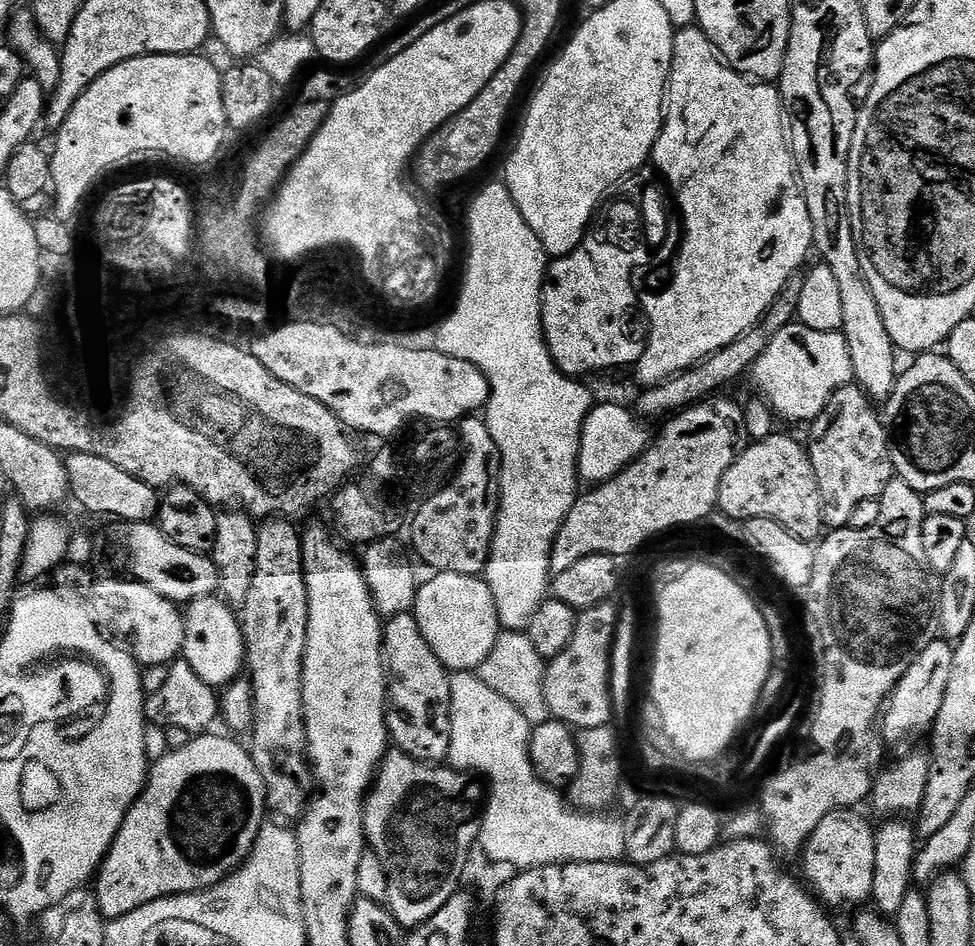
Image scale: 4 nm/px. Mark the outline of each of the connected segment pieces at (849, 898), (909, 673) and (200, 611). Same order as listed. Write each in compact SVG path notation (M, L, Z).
M839 808L837 812L826 814L826 818L822 818L818 826L814 826L808 839L804 841L803 879L818 897L819 903L829 909L844 908L847 904L860 904L872 895L876 828L858 813L856 810Z
M947 639L932 640L930 646L926 646L926 650L922 650L922 654L918 654L918 658L913 660L910 670L906 670L882 709L884 736L890 743L904 744L915 736L927 737L931 733L938 718L938 710L942 708L946 682L950 682L953 651L953 645Z
M219 595L193 600L183 609L186 638L182 659L211 688L223 690L245 671L246 653L239 615Z

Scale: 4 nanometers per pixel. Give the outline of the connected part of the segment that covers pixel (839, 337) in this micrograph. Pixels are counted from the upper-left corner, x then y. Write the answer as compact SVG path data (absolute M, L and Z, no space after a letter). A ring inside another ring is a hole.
M793 322L774 334L770 346L752 367L750 379L758 396L781 421L807 425L820 417L839 388L853 383L850 346L846 346L843 331L810 330L810 326Z

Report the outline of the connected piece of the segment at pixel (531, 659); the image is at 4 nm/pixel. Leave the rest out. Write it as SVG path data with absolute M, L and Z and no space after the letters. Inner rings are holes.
M503 631L496 639L495 646L485 662L482 662L476 675L489 686L497 691L502 698L513 703L529 725L536 727L551 719L549 707L546 706L544 688L545 661L542 660L526 632Z

